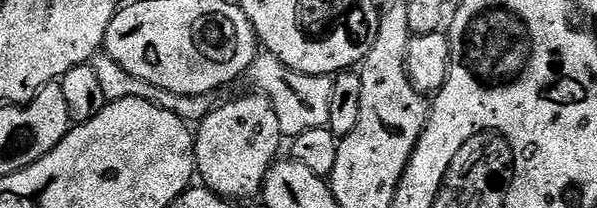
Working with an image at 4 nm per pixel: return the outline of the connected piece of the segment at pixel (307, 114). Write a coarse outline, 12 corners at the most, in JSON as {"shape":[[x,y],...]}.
{"shape":[[263,51],[245,74],[284,138],[329,126],[333,80]]}

